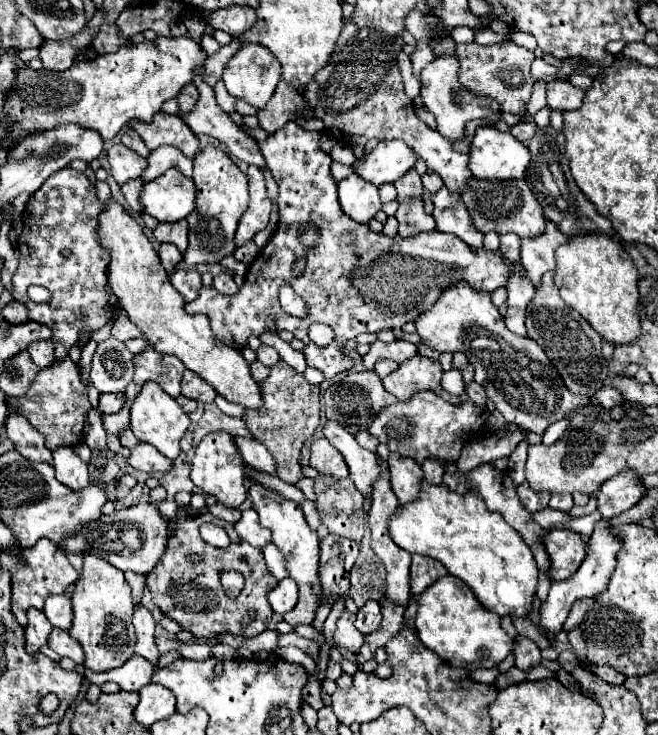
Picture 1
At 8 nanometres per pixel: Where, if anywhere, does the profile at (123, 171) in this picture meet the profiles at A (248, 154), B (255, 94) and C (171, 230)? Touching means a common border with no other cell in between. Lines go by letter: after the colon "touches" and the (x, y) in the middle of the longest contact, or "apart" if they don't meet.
A: apart
B: apart
C: apart

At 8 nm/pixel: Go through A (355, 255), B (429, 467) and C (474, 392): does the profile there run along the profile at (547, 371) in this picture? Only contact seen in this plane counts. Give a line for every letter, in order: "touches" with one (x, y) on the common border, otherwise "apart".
A: touches (447, 288)
B: apart
C: touches (482, 388)

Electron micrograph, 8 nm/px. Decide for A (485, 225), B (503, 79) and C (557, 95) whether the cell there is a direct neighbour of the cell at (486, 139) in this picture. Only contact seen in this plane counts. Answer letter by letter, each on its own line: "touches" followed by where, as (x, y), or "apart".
A: touches (497, 179)
B: apart
C: apart

